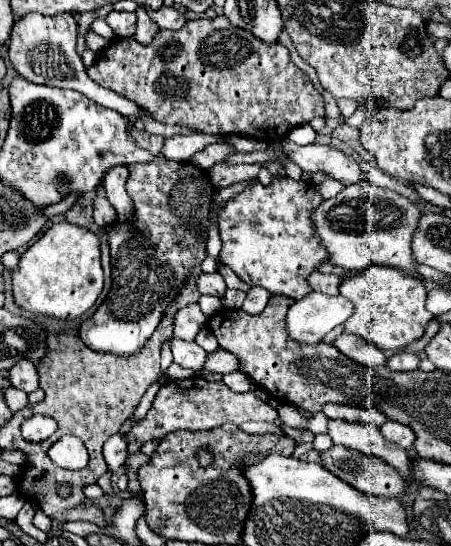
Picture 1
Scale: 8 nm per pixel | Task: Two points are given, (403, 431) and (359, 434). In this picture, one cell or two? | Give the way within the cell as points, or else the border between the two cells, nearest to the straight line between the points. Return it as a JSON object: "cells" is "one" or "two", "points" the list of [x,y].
{"cells":"two","points":[[379,428],[381,435],[385,439],[388,439],[389,441],[392,441],[393,443],[400,445],[401,447],[403,447],[403,449],[410,451]]}

